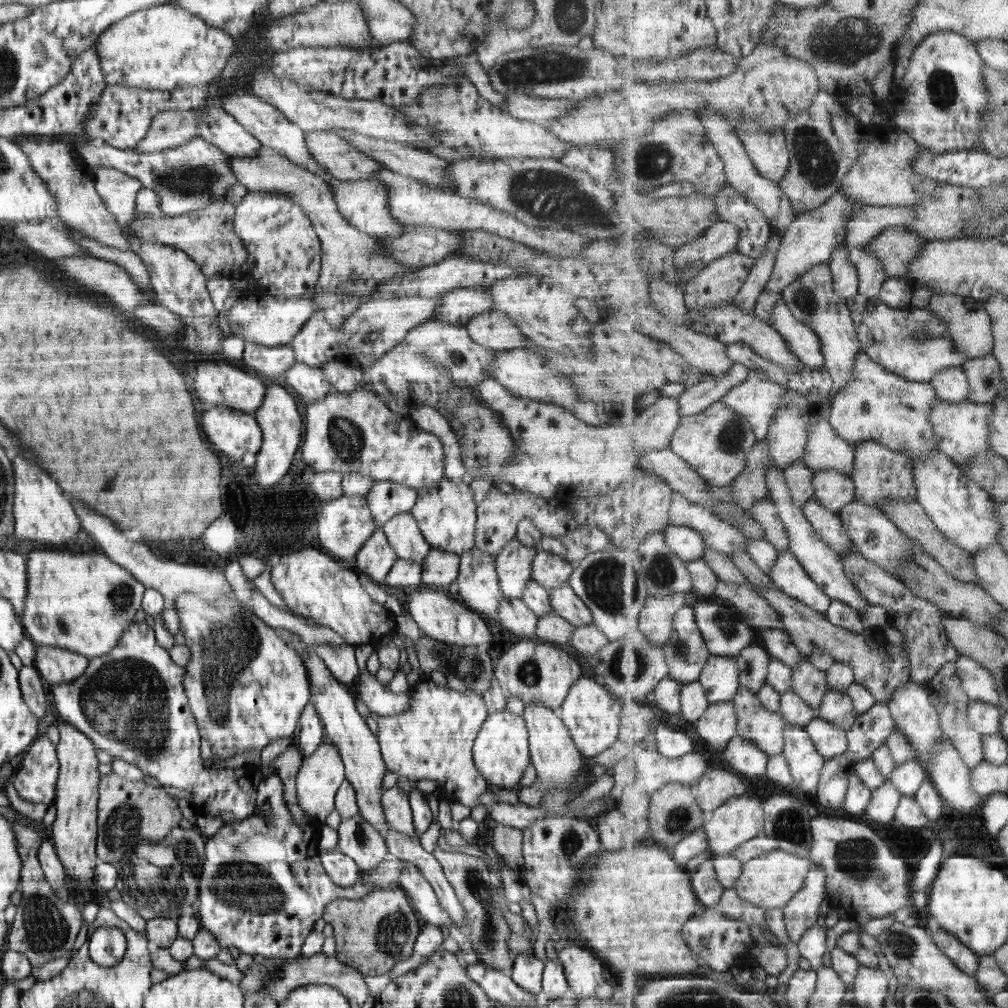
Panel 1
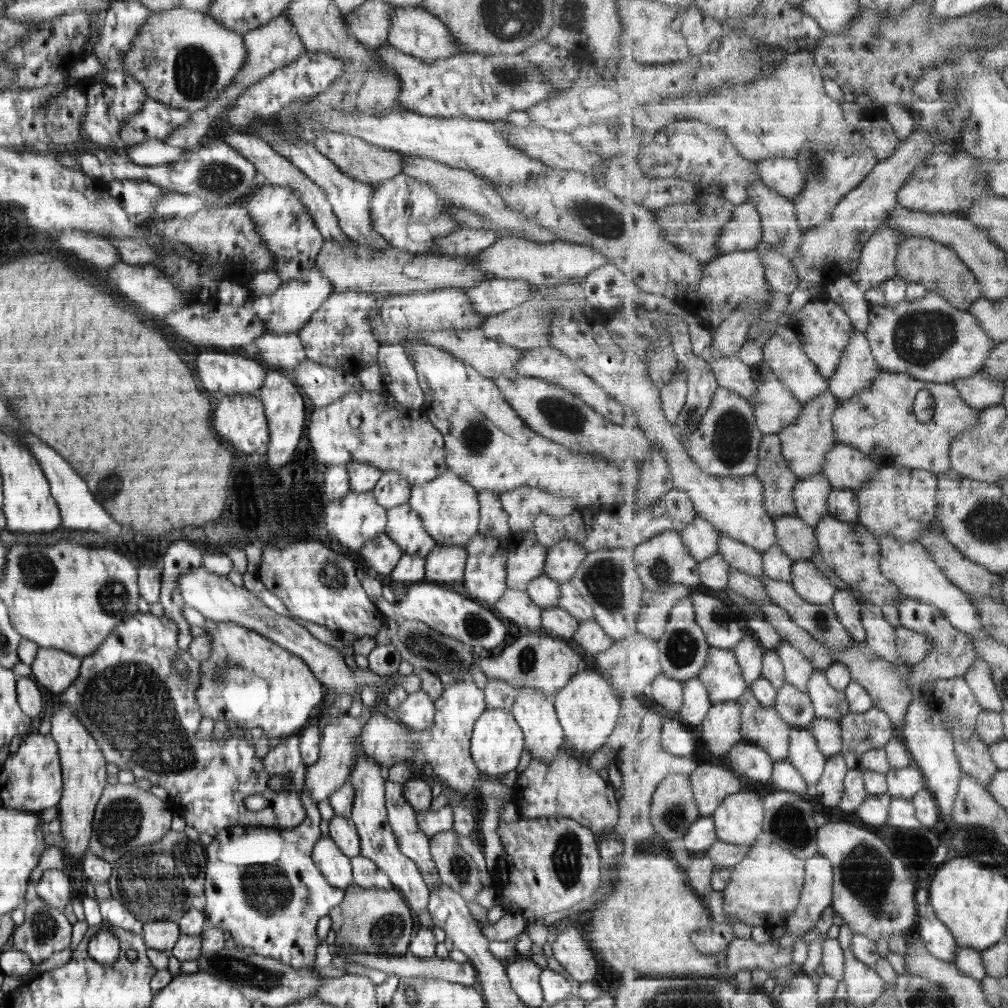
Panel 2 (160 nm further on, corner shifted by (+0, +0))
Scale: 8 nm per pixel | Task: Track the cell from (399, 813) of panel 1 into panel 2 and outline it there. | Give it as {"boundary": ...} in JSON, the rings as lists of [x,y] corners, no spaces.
{"boundary":[[[385,779],[385,806],[388,822],[402,854],[411,858],[418,867],[430,893],[439,886],[441,878],[429,851],[429,838],[417,826],[415,811],[404,797],[404,781],[390,782]]]}

